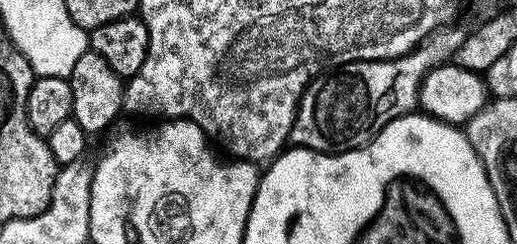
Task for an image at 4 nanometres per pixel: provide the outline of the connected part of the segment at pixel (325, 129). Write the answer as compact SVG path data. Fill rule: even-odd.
M456 27L437 29L421 45L417 45L404 57L391 57L389 61L351 61L313 77L312 82L304 88L300 104L296 106L296 118L292 124L288 141L293 146L313 149L319 153L344 153L347 149L358 149L361 145L368 144L372 138L380 134L382 127L386 127L386 123L399 117L405 117L407 113L417 108L420 100L420 84L428 70L455 58L465 30L452 28Z

